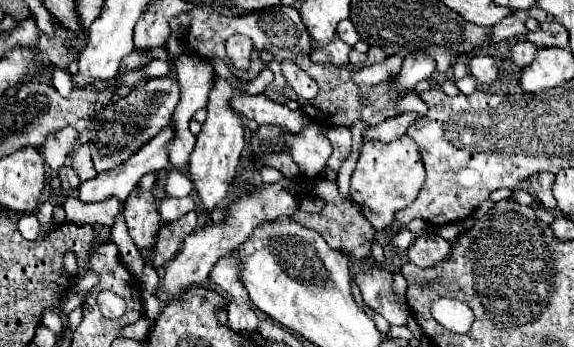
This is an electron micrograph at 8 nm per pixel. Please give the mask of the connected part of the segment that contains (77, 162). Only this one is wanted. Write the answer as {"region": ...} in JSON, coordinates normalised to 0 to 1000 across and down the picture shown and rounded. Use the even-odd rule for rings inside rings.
{"region":[[[152,412],[148,418],[138,418],[138,435],[127,435],[124,470],[127,470],[127,487],[134,493],[134,504],[138,504],[143,527],[162,516],[162,510],[169,510],[169,493],[162,481],[155,418]]]}

